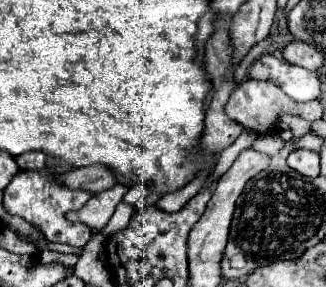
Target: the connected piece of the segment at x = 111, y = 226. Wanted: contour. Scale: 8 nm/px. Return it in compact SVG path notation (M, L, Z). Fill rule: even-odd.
M121 202L121 204L117 206L115 214L111 216L111 220L107 222L107 226L101 230L101 234L103 234L103 236L111 236L113 232L117 232L117 230L125 228L125 226L127 226L127 222L131 220L131 214L133 214L133 210L135 210L135 206L133 206L133 204Z

